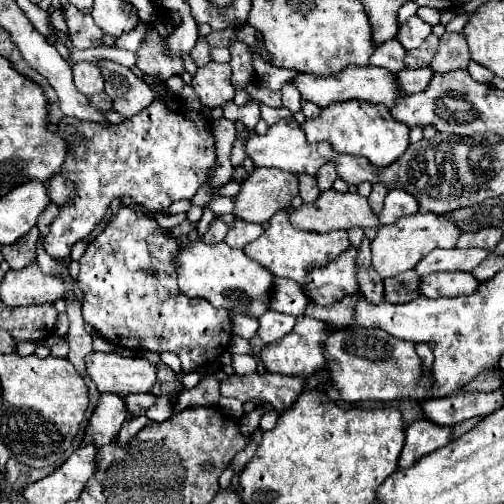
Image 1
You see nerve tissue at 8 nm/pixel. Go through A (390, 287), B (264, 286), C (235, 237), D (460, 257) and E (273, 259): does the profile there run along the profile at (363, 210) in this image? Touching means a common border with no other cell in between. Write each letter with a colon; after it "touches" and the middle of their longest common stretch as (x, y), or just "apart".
A: apart
B: apart
C: apart
D: apart
E: touches (309, 230)

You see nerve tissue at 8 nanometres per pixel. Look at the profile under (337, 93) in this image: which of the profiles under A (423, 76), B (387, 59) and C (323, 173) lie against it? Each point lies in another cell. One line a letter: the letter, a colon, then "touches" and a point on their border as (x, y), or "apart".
A: touches (397, 85)
B: touches (382, 67)
C: apart

